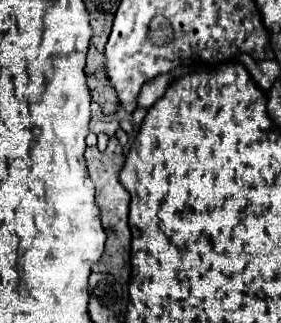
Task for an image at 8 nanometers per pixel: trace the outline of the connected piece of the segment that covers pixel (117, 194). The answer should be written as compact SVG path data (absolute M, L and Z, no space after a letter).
M110 137L110 143L104 153L100 153L96 147L86 147L84 159L90 171L90 177L96 185L96 203L102 211L102 227L106 231L106 251L100 257L100 261L94 265L96 273L110 273L118 283L128 283L132 265L130 265L130 227L128 227L128 203L130 203L130 193L122 187L118 173L124 165L124 153L116 137Z

